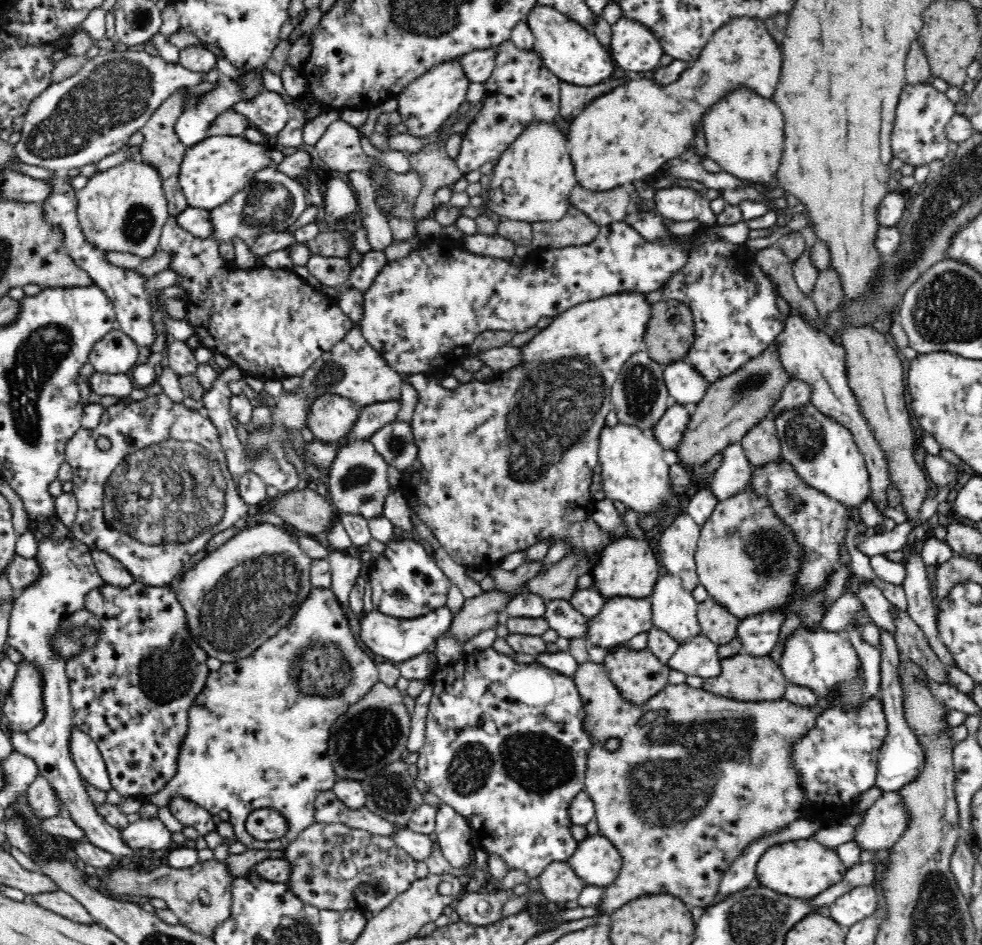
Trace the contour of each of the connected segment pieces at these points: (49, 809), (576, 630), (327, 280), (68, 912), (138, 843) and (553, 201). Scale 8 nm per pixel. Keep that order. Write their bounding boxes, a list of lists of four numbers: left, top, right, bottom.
[[27,775,60,818],[545,599,589,640],[306,254,351,288],[30,892,96,924],[120,816,172,851],[487,121,577,223]]

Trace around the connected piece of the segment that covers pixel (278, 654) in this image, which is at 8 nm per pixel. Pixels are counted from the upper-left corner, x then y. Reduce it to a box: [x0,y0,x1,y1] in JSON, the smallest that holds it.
[143,588,379,850]

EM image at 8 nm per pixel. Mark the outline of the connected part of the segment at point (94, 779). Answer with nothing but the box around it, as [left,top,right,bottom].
[69,726,112,792]

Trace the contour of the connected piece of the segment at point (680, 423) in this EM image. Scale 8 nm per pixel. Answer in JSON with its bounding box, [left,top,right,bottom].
[651,405,690,450]

